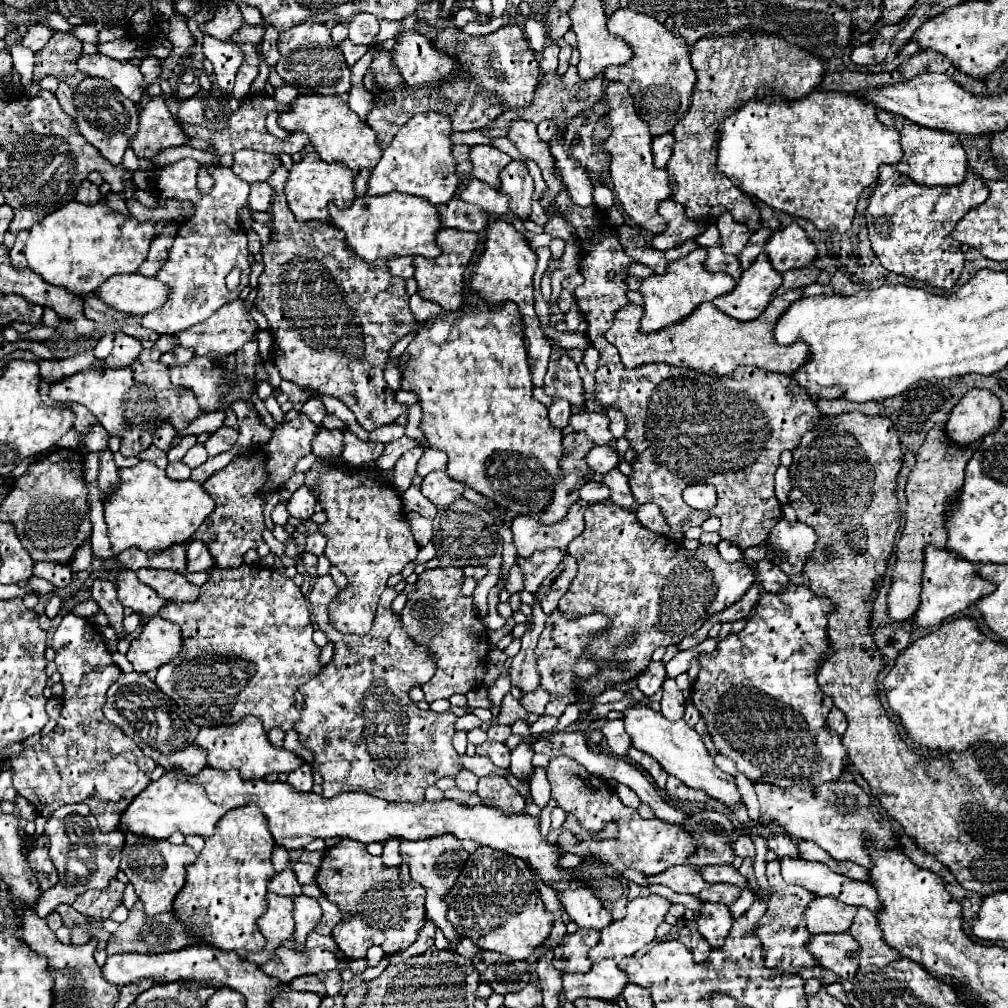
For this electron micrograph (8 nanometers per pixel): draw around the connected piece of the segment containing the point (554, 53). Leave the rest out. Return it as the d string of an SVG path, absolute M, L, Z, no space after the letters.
M555 42L547 44L545 50L541 52L541 58L539 58L539 66L545 74L557 70L557 56L559 56L559 46Z

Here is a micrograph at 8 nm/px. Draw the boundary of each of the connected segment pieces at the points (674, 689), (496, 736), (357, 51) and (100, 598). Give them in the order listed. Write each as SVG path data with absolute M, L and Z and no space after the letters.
M667 678L663 684L663 698L661 698L661 714L667 720L681 720L685 714L685 696L681 688L675 684L673 678Z
M493 724L493 726L487 730L487 736L489 736L489 740L505 742L505 740L511 736L511 728L509 728L509 726L503 726L503 724Z
M343 40L343 42L339 44L339 48L343 50L345 60L347 60L349 66L353 66L353 64L355 64L359 58L363 58L363 54L369 50L367 46L355 46L351 40Z
M95 580L93 582L93 588L91 588L91 596L93 600L99 604L99 608L107 614L109 618L109 624L111 628L115 630L117 638L119 640L125 640L127 638L127 632L123 628L123 606L121 602L117 600L117 592L115 592L115 586L111 580Z

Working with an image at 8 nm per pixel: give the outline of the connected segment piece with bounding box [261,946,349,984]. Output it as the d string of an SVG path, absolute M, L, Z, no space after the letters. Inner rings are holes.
M277 948L271 960L261 964L261 970L269 974L271 978L279 978L281 982L289 984L293 978L299 976L309 976L325 970L343 970L347 968L349 962L339 962L333 952L325 948L313 948L305 952L295 952L289 948Z

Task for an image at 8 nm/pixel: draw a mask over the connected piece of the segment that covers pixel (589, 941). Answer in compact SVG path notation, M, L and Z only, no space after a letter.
M577 930L571 936L565 936L561 944L553 950L555 960L553 966L561 972L589 972L591 962L587 958L587 952L597 944L599 930Z

